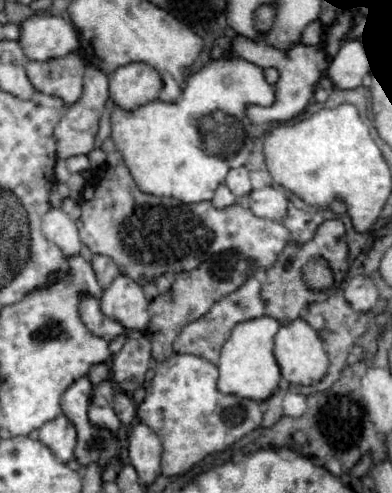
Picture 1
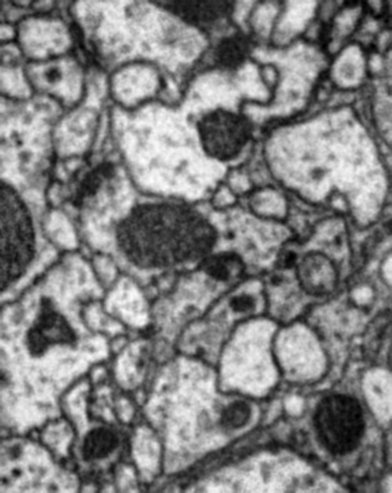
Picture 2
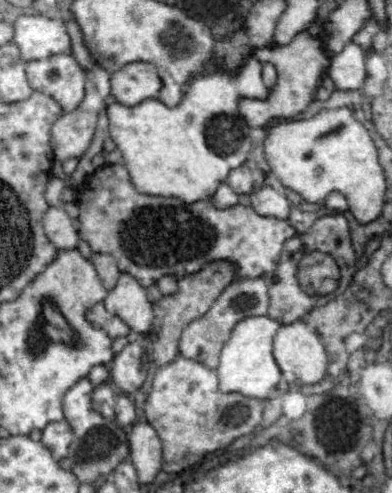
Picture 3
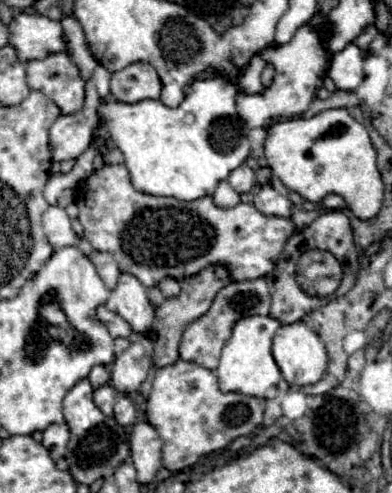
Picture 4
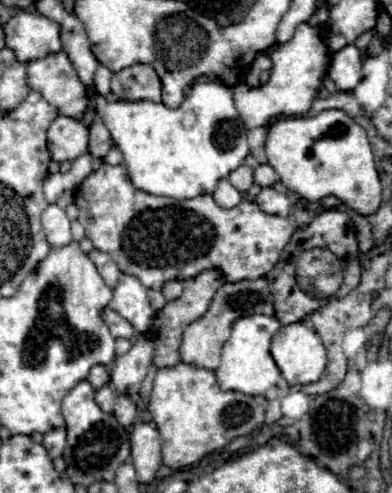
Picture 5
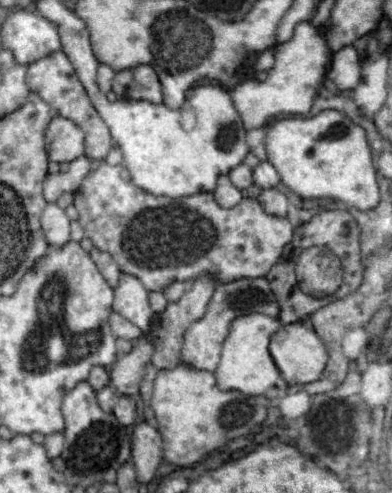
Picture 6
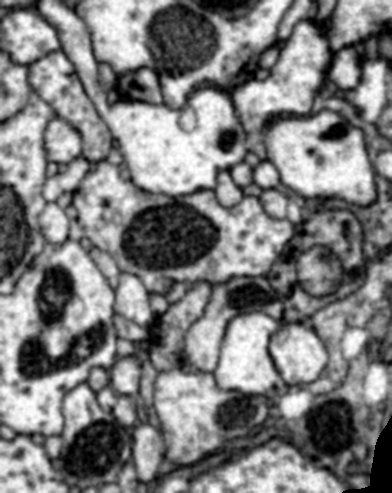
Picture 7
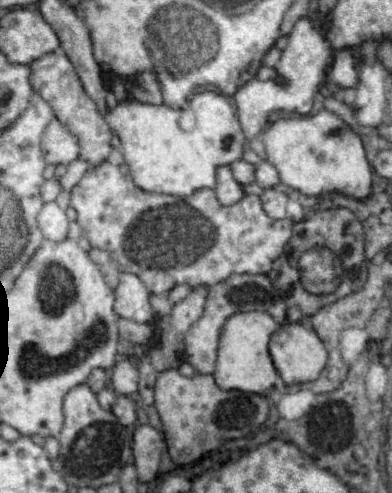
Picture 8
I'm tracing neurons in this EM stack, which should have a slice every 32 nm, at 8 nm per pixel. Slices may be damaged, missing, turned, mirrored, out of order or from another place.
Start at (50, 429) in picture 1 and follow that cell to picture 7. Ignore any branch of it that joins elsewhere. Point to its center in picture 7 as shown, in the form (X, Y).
(53, 444)

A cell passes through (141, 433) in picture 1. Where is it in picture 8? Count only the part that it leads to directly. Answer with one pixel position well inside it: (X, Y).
(148, 444)

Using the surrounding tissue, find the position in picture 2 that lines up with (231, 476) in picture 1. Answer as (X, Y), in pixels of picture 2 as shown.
(231, 476)

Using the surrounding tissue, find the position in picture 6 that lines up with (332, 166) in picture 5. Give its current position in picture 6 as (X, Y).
(332, 166)

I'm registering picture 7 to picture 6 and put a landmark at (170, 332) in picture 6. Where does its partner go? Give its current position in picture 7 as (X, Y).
(170, 332)

